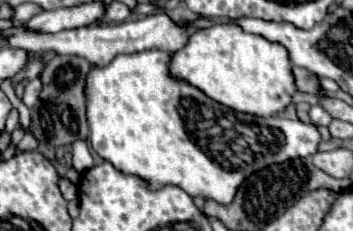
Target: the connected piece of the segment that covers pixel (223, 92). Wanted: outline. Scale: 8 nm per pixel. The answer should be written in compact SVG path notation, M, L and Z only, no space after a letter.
M215 24L201 32L195 32L187 46L173 54L171 74L185 80L219 104L243 114L261 118L277 116L291 104L295 94L295 78L289 52L281 44L273 44L263 36L243 32L233 24Z

